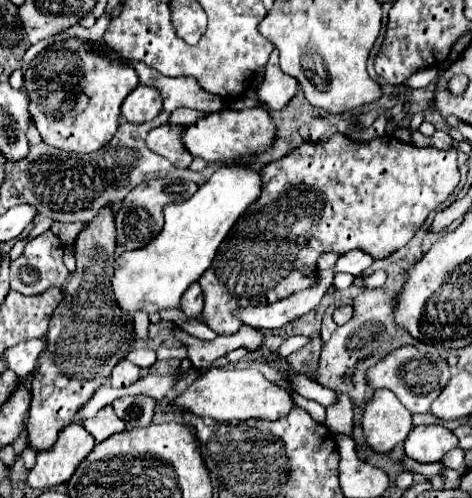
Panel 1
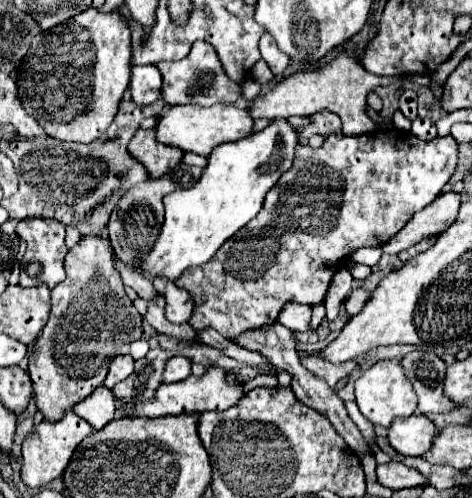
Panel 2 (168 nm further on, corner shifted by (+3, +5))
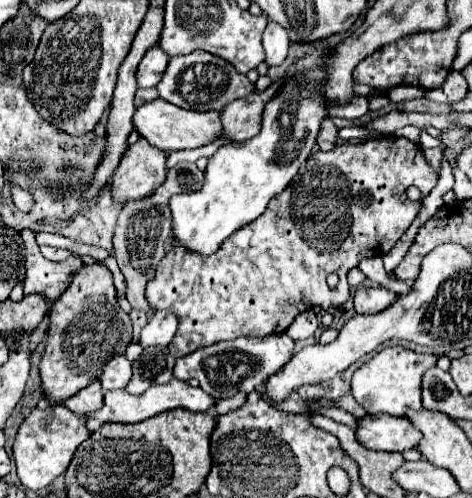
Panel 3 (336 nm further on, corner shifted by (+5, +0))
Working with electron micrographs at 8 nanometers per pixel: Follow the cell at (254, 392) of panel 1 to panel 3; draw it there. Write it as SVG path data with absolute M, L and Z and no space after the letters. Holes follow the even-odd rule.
M171 379L167 385L149 387L141 395L129 395L127 391L107 391L103 409L91 413L89 419L97 419L101 423L107 423L107 421L115 421L115 423L139 423L139 421L145 421L145 419L155 417L159 413L171 411L171 409L187 409L187 411L193 411L193 413L207 413L209 409L213 411L213 407L215 407L215 399L211 395L207 395L205 391L201 391L201 387L191 387L185 381Z

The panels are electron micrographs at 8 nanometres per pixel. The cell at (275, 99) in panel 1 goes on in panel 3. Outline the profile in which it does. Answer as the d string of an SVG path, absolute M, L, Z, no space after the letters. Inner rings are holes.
M269 23L263 31L263 49L265 49L265 63L269 67L281 65L287 57L287 49L289 49L287 31L277 23Z

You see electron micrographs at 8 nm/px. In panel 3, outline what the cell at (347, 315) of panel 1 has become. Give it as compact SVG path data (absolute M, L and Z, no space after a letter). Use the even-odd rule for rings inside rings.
M359 287L353 295L355 301L355 313L363 313L363 315L373 315L377 311L383 311L385 307L389 307L393 301L397 299L395 293L383 289L383 287Z

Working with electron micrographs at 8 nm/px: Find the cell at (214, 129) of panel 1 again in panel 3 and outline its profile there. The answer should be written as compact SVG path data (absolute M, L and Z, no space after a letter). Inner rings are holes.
M155 99L151 103L143 103L141 107L137 107L137 111L133 115L133 125L137 127L141 137L145 137L153 147L157 147L165 153L173 153L173 151L181 151L181 149L197 149L197 147L217 141L223 135L219 111L211 111L211 113L187 111L177 105L167 103L163 99Z

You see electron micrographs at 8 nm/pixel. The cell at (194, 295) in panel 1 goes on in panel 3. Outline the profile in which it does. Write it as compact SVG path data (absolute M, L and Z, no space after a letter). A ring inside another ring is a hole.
M155 311L155 315L149 319L149 323L141 331L141 345L167 345L175 337L179 321L171 311Z

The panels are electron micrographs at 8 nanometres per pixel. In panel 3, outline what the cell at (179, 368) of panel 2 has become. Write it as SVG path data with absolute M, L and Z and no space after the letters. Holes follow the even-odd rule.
M287 333L271 335L267 339L235 339L235 341L223 341L211 347L201 347L199 351L179 357L175 361L173 377L181 381L199 379L201 389L217 399L225 399L235 395L237 391L251 393L257 389L259 381L271 377L273 373L281 371L281 367L291 359L293 355L293 339Z

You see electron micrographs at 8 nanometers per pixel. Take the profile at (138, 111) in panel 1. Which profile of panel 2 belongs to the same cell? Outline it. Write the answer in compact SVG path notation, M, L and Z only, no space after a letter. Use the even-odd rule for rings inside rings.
M155 64L133 66L129 88L133 102L141 102L141 104L155 102L161 92L161 72L157 70Z

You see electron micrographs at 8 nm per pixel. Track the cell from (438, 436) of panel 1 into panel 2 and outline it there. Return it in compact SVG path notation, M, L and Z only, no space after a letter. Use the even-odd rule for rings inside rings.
M413 414L409 418L395 418L389 426L389 444L405 456L421 456L433 444L435 426L423 414Z

